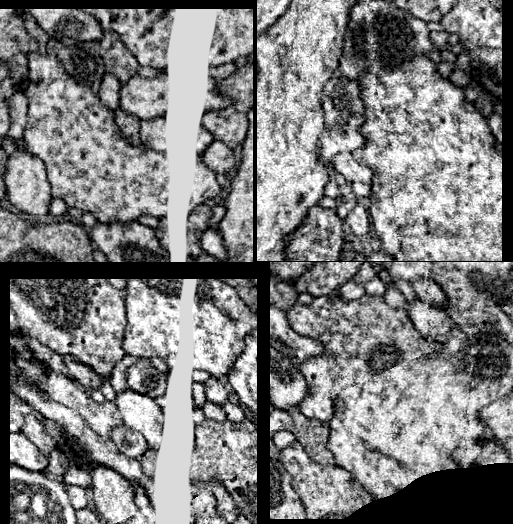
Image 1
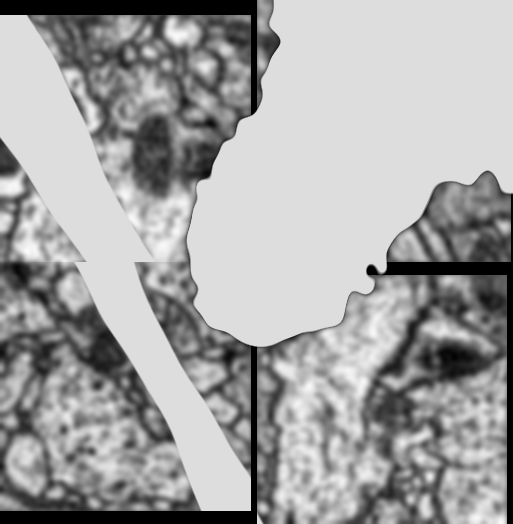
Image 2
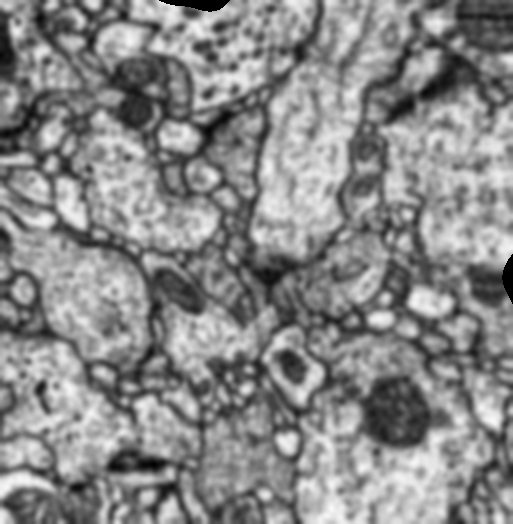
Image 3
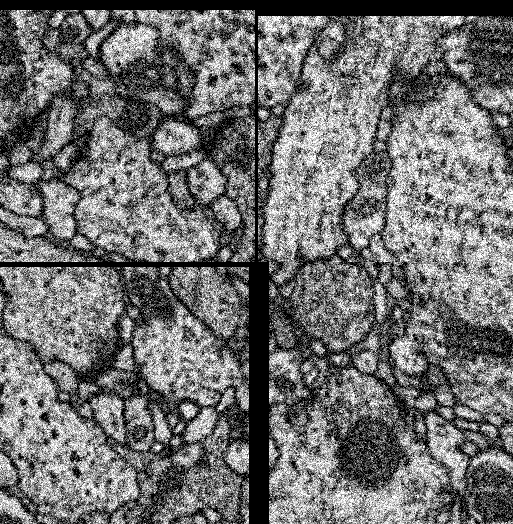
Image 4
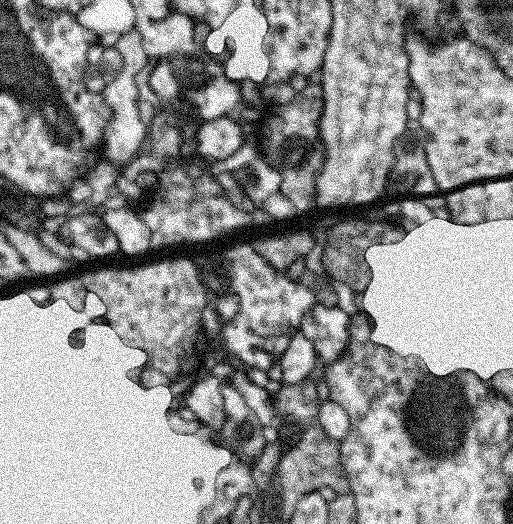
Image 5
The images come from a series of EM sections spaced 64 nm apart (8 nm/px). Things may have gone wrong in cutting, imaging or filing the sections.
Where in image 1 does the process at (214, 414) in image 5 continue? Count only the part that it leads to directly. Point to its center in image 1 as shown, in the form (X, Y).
(140, 412)

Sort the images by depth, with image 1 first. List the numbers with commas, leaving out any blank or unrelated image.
1, 2, 3, 4, 5

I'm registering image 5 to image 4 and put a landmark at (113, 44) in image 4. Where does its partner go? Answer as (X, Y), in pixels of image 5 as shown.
(155, 76)

